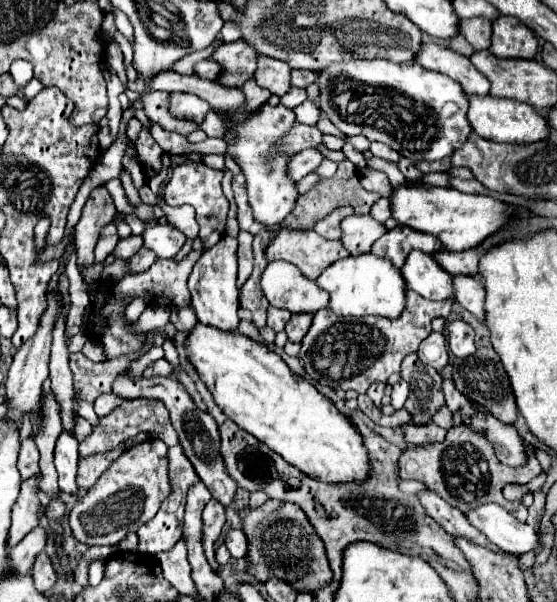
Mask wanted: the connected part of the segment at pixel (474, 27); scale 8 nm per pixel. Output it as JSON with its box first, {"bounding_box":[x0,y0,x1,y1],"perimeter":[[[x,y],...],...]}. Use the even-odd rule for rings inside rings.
{"bounding_box":[460,18,492,50],"perimeter":[[[468,18],[460,22],[460,32],[474,46],[474,50],[488,50],[492,36],[492,22],[486,18]]]}

